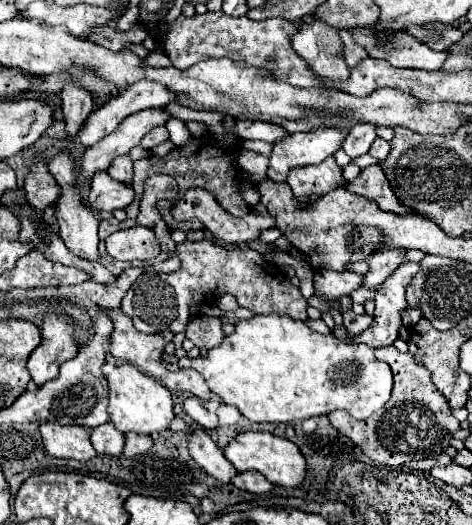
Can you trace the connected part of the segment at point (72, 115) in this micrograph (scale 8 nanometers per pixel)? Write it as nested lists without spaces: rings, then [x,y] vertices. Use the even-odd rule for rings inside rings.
[[[66,82],[60,98],[66,134],[74,136],[74,132],[78,132],[78,128],[82,128],[82,124],[86,122],[86,116],[90,116],[90,112],[94,110],[92,96],[84,88],[80,88],[78,82]]]

